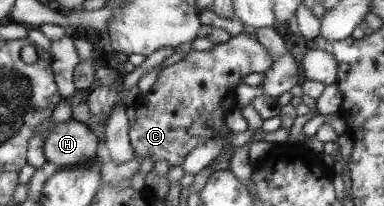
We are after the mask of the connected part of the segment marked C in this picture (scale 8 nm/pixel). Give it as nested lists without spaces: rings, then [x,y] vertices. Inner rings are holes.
[[[241,32],[235,36],[230,36],[227,42],[213,43],[209,50],[195,51],[193,49],[190,49],[188,53],[185,53],[181,60],[172,65],[162,67],[161,70],[159,70],[159,72],[157,72],[156,74],[157,86],[155,86],[155,83],[153,83],[151,85],[151,88],[149,88],[149,90],[145,94],[142,94],[137,100],[133,102],[136,117],[133,125],[128,128],[128,139],[133,152],[137,156],[141,156],[144,161],[149,161],[151,164],[154,164],[158,160],[165,160],[165,162],[169,164],[170,168],[171,166],[180,165],[183,157],[194,146],[206,143],[207,141],[223,141],[224,148],[220,150],[220,154],[223,153],[224,150],[233,149],[232,144],[228,142],[228,138],[233,134],[233,132],[229,131],[227,127],[225,127],[224,117],[229,114],[231,110],[236,108],[236,104],[234,101],[234,90],[237,84],[241,83],[241,78],[247,76],[247,74],[253,74],[253,72],[264,73],[271,64],[272,54],[256,39],[256,36],[253,33]]]

